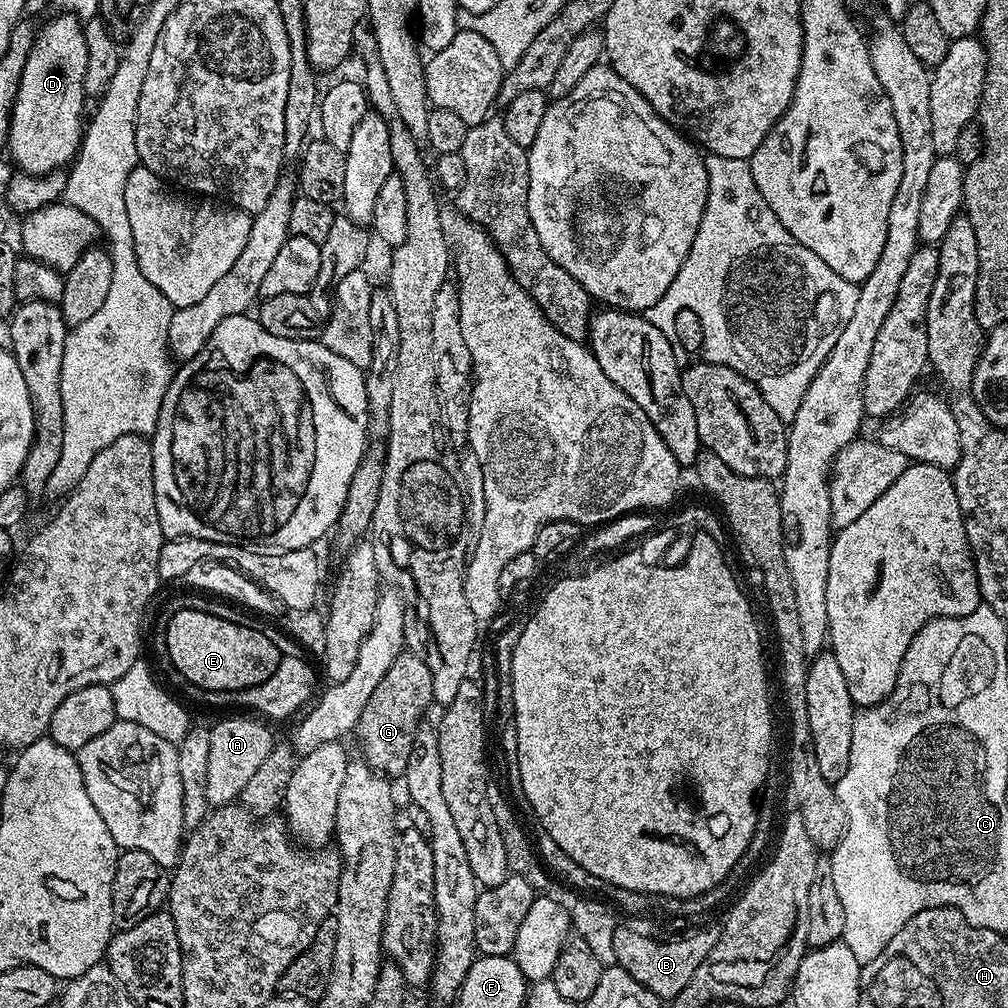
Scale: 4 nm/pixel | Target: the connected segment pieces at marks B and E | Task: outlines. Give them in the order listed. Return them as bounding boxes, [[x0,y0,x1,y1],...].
[[614,926,719,1002],[165,609,282,691]]

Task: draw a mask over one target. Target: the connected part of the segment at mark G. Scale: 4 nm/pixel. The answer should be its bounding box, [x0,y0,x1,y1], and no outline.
[355,650,432,778]

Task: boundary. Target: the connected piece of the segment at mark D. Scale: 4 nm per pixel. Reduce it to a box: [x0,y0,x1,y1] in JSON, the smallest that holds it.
[7,14,86,176]

